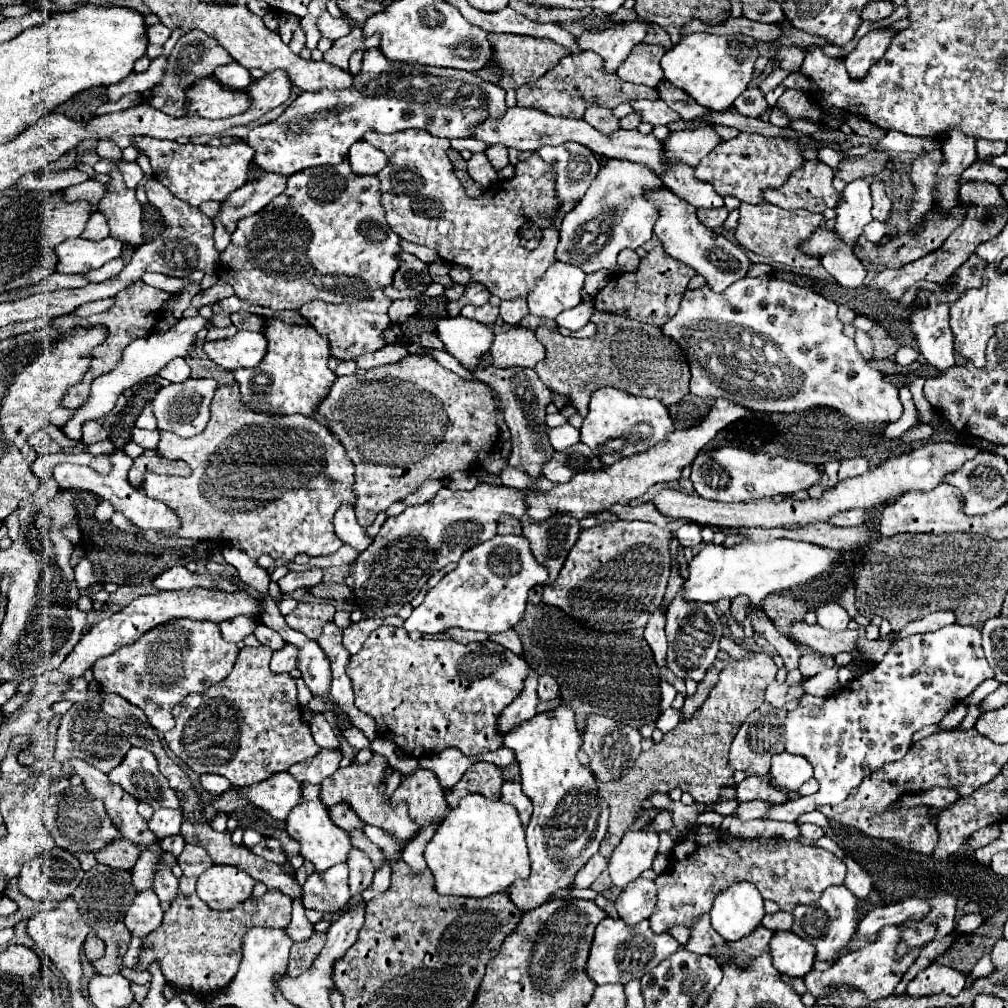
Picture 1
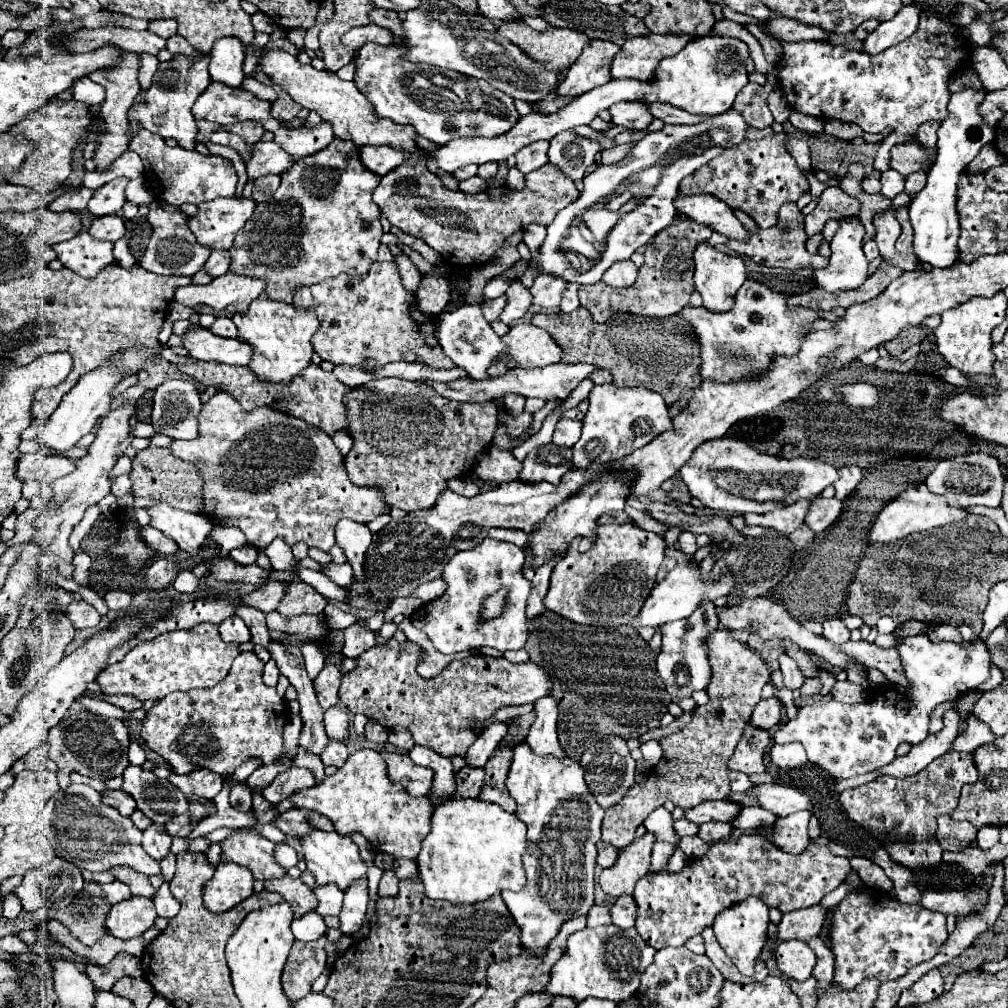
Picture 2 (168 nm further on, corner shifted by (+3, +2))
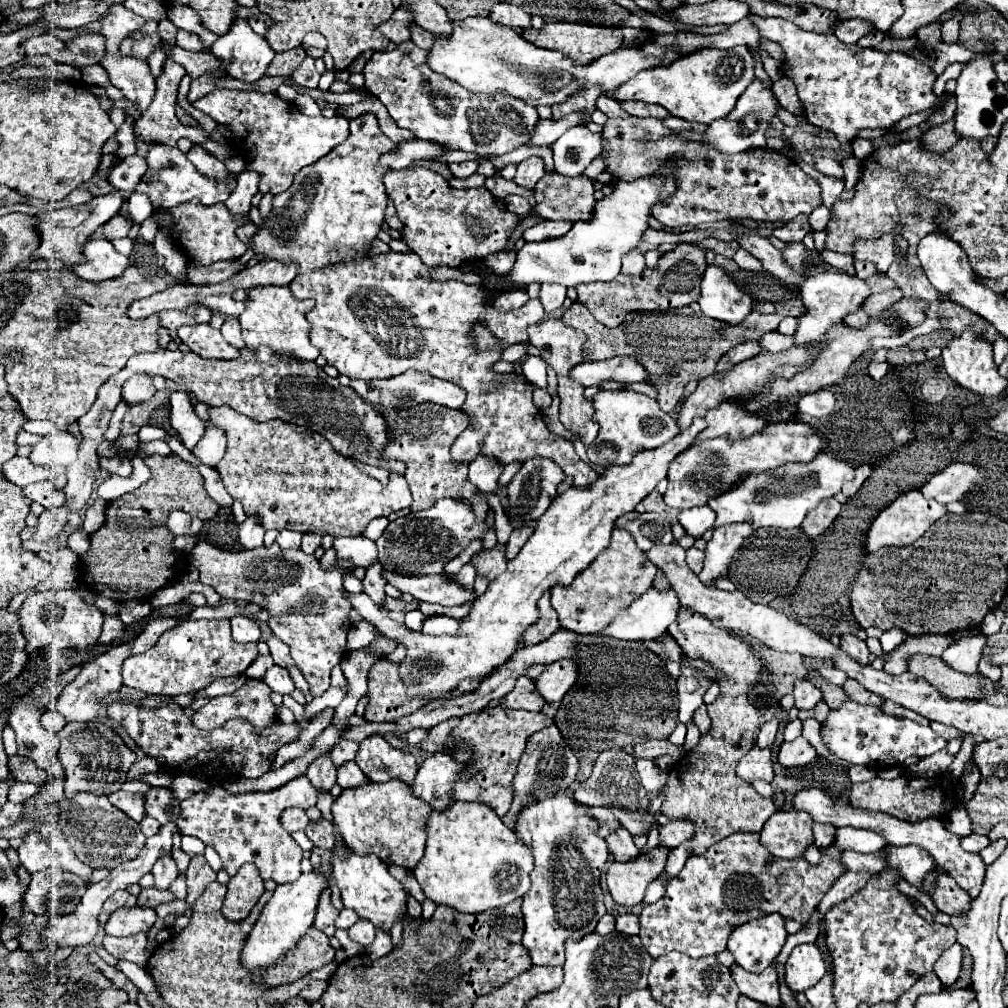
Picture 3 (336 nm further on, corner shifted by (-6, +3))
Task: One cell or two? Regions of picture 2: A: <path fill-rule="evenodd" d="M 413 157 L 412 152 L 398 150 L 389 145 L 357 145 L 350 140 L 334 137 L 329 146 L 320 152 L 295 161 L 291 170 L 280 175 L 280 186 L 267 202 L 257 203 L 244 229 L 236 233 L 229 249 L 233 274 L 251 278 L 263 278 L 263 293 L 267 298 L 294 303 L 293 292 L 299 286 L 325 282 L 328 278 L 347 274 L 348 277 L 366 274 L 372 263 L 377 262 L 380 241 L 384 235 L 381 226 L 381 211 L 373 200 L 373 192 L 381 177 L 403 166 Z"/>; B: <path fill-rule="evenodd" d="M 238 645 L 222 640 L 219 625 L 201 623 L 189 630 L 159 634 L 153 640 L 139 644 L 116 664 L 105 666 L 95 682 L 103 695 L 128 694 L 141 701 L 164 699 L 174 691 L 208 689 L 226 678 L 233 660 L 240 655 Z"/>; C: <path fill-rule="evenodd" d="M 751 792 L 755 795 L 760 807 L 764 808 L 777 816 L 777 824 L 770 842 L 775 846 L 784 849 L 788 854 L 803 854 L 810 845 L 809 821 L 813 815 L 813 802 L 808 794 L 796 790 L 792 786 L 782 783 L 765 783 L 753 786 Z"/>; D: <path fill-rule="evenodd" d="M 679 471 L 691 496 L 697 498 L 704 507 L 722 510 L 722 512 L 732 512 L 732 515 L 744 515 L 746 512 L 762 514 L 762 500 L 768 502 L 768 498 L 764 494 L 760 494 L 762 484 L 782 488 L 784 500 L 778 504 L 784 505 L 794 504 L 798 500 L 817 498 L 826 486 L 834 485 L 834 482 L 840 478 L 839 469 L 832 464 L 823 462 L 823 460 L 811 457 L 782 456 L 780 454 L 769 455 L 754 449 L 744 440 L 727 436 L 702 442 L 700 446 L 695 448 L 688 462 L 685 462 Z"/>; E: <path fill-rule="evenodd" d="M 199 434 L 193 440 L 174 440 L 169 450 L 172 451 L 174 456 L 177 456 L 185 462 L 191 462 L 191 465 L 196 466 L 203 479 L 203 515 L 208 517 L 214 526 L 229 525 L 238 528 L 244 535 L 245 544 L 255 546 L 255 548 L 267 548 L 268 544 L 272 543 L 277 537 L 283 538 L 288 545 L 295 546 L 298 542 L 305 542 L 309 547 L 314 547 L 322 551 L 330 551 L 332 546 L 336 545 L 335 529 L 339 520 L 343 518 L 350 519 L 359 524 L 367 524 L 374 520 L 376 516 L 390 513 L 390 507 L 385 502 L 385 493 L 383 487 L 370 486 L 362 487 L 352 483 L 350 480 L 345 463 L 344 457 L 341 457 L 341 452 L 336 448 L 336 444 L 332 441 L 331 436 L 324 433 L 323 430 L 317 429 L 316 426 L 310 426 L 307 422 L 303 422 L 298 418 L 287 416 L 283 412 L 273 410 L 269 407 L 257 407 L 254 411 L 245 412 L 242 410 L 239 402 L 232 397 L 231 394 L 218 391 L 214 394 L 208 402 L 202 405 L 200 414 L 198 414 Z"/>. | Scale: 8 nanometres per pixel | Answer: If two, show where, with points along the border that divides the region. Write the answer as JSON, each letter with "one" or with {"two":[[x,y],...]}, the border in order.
{"A":{"two":[[360,146],[358,150],[361,163],[380,177]]},"B":"one","C":{"two":[[812,811],[799,810],[790,815],[777,818]]},"D":"one","E":"one"}

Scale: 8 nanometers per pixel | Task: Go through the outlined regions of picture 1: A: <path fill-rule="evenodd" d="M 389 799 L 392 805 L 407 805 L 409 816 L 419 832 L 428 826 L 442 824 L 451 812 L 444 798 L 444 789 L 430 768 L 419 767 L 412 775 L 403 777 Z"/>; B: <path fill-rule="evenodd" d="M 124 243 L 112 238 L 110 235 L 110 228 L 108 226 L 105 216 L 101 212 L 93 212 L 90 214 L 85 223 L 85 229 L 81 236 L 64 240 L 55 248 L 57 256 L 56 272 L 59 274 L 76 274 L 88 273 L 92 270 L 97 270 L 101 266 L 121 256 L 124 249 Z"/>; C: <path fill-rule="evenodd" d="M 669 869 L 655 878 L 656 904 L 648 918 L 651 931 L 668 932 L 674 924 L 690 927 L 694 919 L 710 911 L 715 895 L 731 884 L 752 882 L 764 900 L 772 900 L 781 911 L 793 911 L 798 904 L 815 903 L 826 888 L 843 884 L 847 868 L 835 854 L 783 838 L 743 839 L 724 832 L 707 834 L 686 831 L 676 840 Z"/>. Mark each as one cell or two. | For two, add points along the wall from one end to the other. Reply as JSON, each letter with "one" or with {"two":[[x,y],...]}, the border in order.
{"A":"one","B":{"two":[[109,235],[100,240],[81,237]]},"C":"one"}

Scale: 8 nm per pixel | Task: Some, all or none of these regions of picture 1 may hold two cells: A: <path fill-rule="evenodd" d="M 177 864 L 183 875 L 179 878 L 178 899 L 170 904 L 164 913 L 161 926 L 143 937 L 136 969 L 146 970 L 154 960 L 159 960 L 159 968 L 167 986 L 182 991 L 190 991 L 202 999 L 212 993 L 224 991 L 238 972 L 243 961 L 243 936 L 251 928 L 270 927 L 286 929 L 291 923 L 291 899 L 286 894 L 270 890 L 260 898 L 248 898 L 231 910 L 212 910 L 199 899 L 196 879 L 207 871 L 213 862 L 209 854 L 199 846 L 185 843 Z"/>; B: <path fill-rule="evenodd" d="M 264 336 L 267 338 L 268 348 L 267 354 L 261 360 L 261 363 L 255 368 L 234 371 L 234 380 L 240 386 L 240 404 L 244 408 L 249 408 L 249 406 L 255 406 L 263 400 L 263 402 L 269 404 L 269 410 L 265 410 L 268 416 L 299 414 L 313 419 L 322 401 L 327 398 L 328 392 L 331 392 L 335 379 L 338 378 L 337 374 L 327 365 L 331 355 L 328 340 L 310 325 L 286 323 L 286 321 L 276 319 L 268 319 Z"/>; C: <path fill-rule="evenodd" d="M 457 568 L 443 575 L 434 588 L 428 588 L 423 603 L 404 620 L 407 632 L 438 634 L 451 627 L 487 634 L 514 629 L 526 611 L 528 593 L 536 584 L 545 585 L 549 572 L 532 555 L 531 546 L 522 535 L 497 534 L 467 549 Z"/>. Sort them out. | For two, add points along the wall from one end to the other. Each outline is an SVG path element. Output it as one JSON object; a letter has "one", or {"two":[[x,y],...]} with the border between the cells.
{"A":"one","B":"one","C":"one"}

